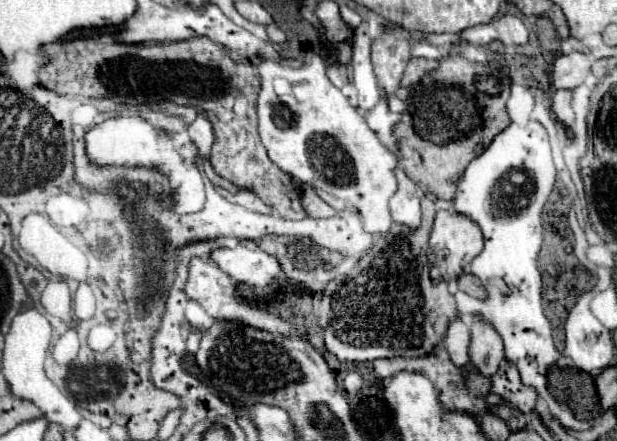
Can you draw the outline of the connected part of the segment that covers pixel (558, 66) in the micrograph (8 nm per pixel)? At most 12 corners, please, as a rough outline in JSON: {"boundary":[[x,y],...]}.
{"boundary":[[571,51],[555,59],[553,89],[575,89],[591,71],[591,57]]}

